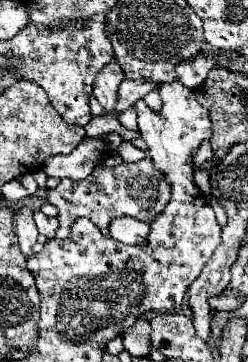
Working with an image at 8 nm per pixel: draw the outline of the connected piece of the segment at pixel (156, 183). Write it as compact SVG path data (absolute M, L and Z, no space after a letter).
M145 157L143 161L137 161L137 163L121 163L117 167L97 167L93 175L81 181L61 179L61 183L55 189L47 191L47 201L55 205L59 211L57 239L65 239L69 237L69 227L79 217L91 219L105 235L109 235L107 227L113 217L131 215L149 223L155 215L159 215L165 209L169 201L169 193L171 191L163 175L153 167L149 157Z

